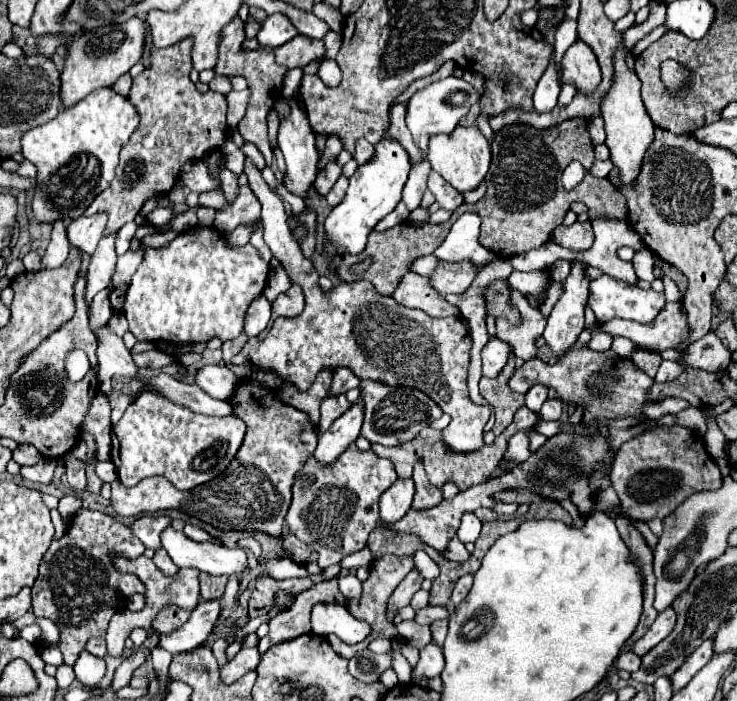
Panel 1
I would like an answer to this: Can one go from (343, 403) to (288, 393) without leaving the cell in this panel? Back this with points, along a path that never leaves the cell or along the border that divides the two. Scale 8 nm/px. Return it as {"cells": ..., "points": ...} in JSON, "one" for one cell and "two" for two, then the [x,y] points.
{"cells":"two","points":[[315,424],[318,424],[320,418],[320,407],[322,401],[329,395]]}

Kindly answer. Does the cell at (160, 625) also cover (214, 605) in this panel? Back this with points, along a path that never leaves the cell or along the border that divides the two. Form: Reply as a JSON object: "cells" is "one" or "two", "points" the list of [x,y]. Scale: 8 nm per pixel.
{"cells":"two","points":[[160,635],[168,635],[170,633],[173,633],[174,631],[177,631],[177,628],[182,627],[184,623],[188,622],[191,612]]}

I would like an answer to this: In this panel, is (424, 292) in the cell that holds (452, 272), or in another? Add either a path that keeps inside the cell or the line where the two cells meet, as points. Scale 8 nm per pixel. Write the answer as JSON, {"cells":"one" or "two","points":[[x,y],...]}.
{"cells":"two","points":[[429,276],[429,278],[432,280],[432,285],[434,286],[434,289],[438,293],[440,293],[441,296],[445,296]]}

